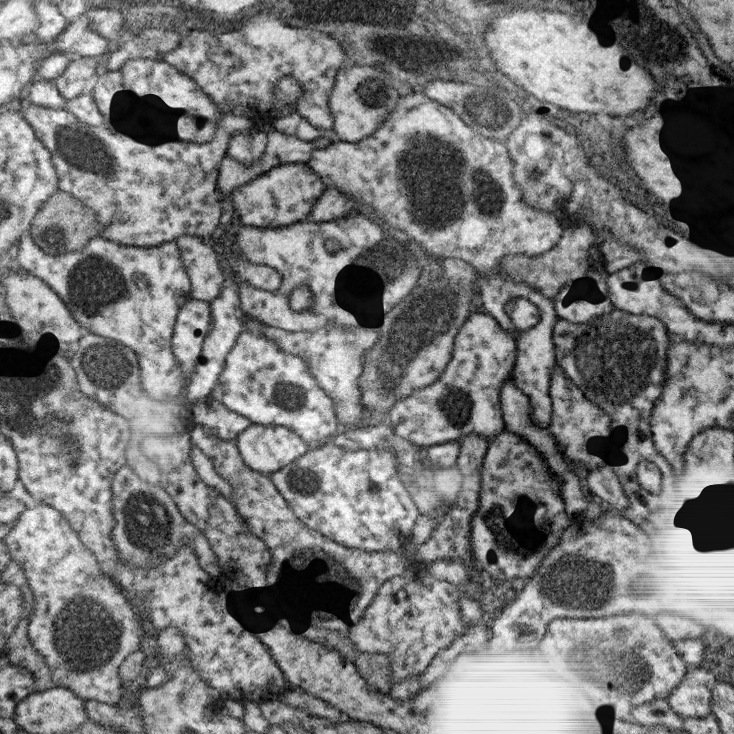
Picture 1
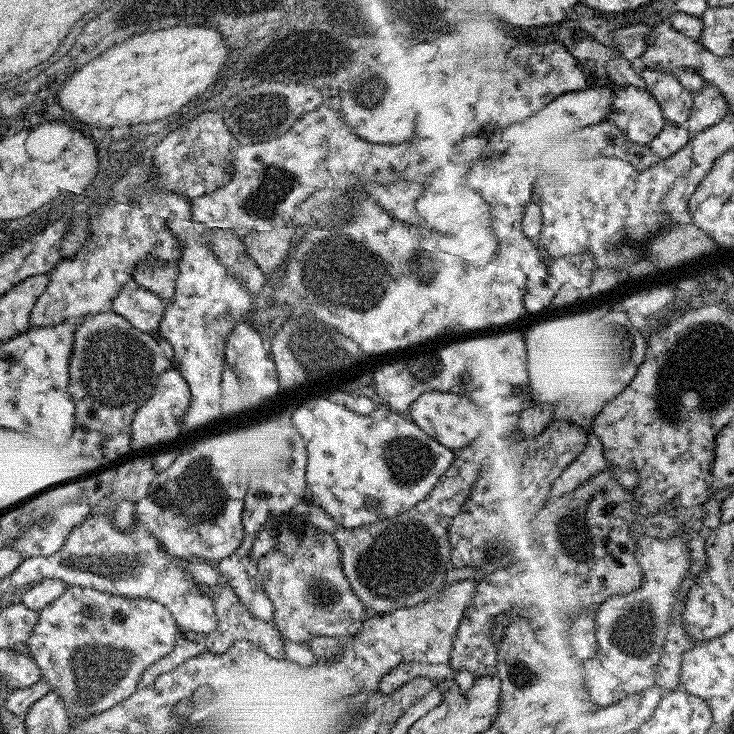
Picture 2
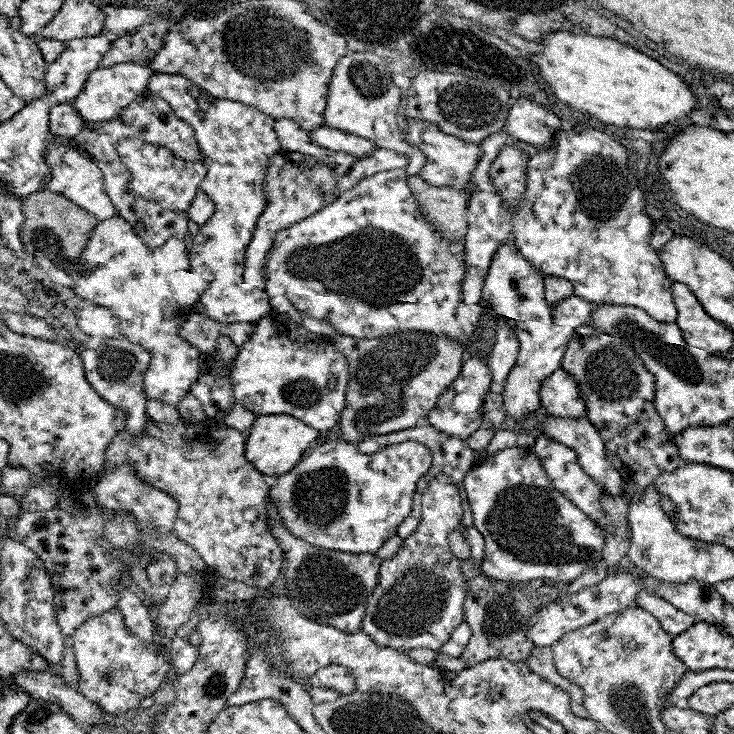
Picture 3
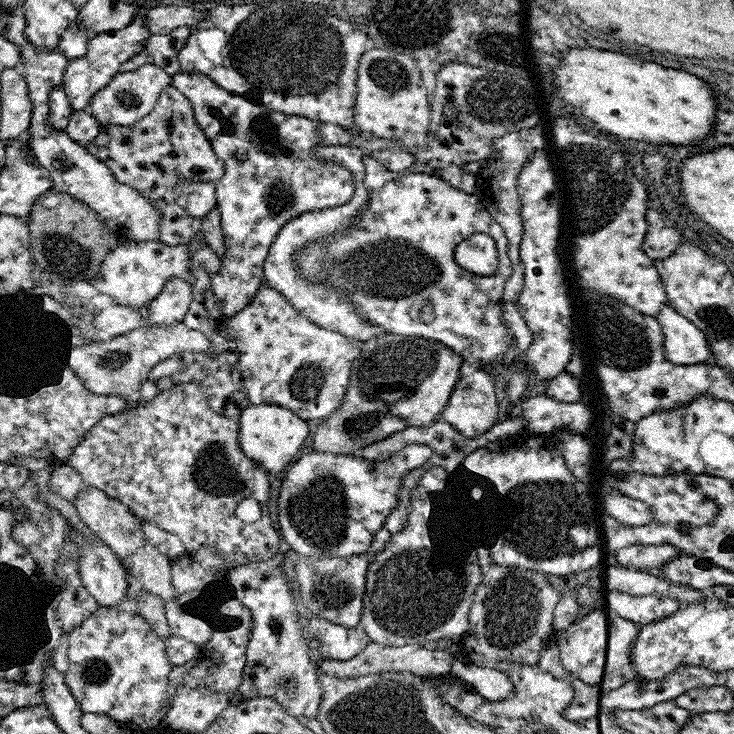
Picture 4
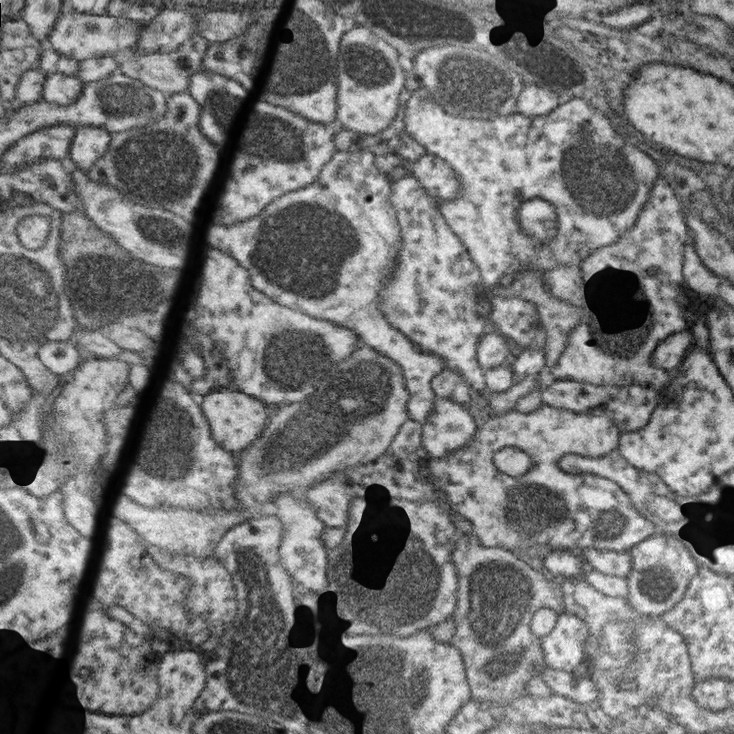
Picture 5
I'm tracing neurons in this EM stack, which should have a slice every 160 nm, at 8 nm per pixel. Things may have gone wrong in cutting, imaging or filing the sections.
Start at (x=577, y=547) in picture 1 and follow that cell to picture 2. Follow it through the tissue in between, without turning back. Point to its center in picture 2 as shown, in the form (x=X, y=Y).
(x=96, y=556)

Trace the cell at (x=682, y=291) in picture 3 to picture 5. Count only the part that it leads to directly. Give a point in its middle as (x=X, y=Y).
(x=668, y=355)

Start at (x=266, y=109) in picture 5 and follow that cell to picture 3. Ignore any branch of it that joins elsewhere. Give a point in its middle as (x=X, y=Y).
(x=235, y=141)

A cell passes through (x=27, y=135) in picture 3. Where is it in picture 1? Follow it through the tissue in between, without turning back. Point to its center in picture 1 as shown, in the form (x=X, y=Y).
(x=7, y=175)

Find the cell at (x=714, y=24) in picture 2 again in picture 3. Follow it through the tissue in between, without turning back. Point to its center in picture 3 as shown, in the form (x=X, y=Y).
(x=7, y=0)

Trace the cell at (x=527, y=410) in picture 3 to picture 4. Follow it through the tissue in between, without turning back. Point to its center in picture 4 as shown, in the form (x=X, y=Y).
(x=552, y=292)

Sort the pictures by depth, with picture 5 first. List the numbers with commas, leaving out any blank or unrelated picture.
5, 4, 3, 2, 1

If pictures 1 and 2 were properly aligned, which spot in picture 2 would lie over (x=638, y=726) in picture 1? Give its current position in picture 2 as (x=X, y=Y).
(x=77, y=704)

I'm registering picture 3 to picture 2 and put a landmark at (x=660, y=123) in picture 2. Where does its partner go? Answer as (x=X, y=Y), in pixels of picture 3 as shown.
(x=80, y=98)

